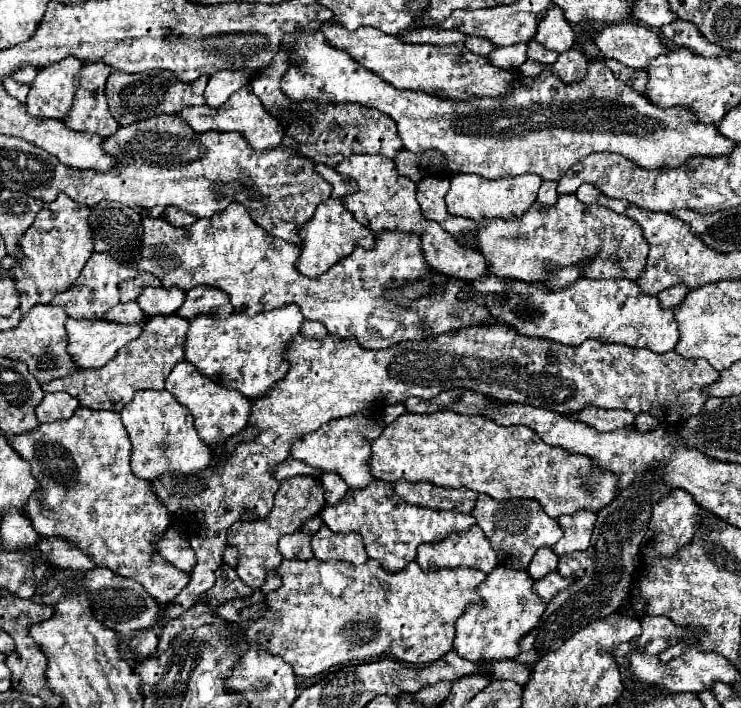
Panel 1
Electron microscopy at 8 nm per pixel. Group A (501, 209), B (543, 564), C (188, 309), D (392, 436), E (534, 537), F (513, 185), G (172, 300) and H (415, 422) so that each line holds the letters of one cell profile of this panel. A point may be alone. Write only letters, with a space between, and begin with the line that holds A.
A F
B
C
D H
E
G

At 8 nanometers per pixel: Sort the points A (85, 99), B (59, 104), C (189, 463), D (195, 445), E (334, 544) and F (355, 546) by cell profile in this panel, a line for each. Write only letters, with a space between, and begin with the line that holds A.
A
B
C D
E F

